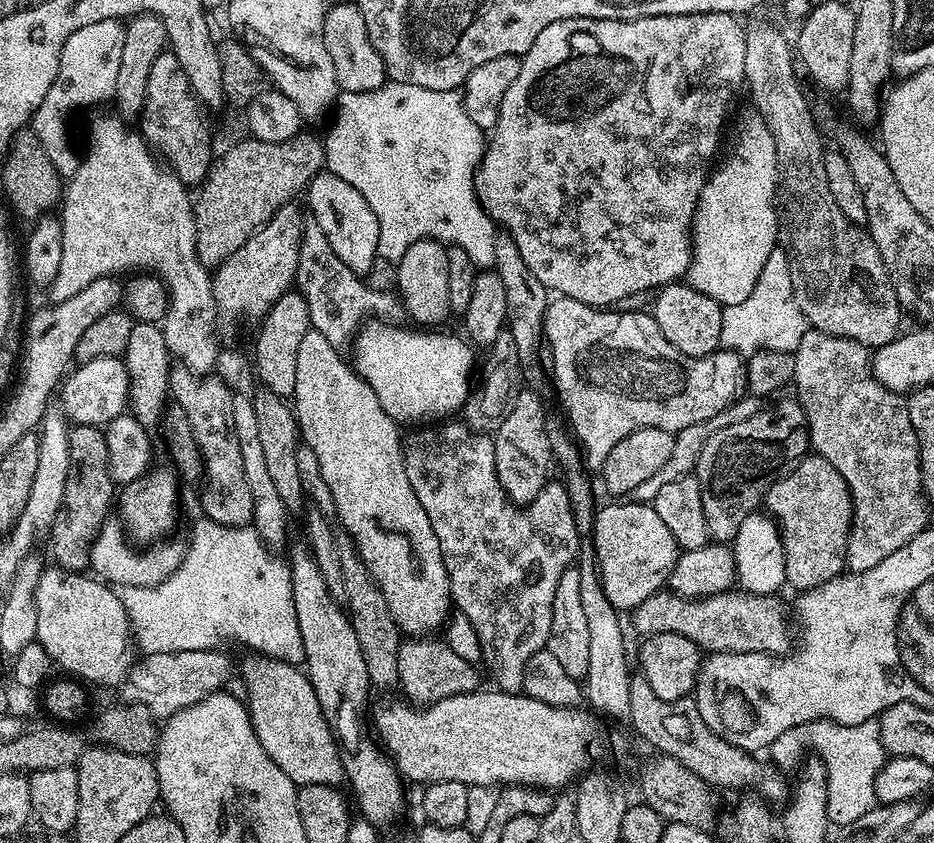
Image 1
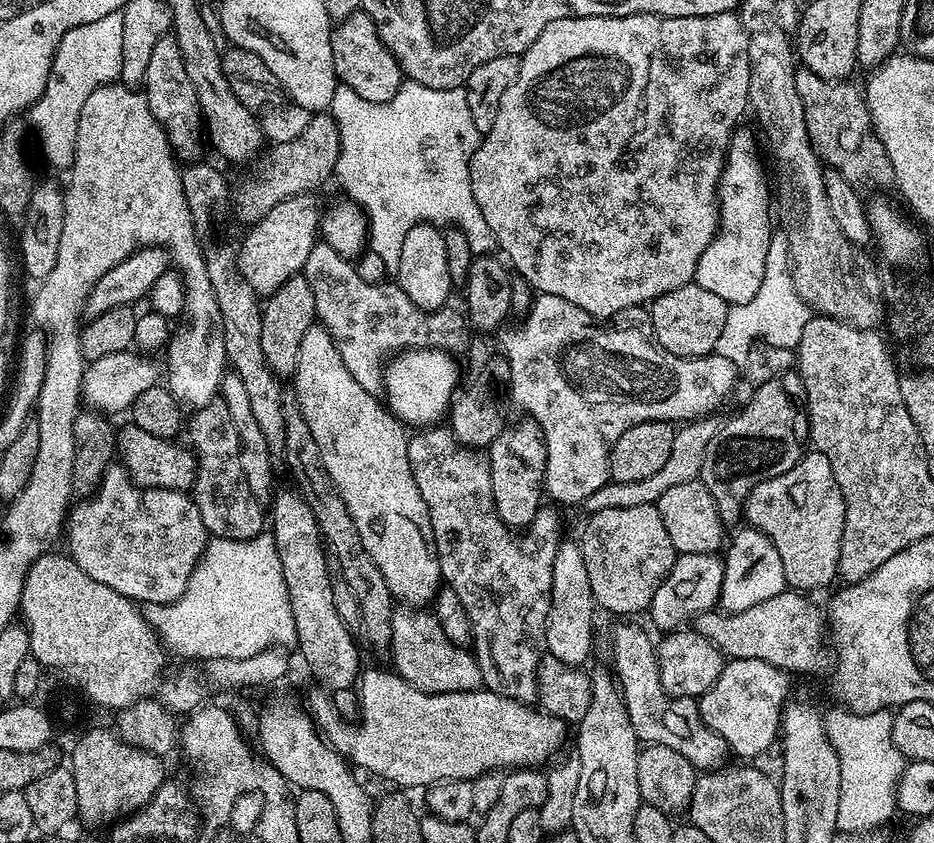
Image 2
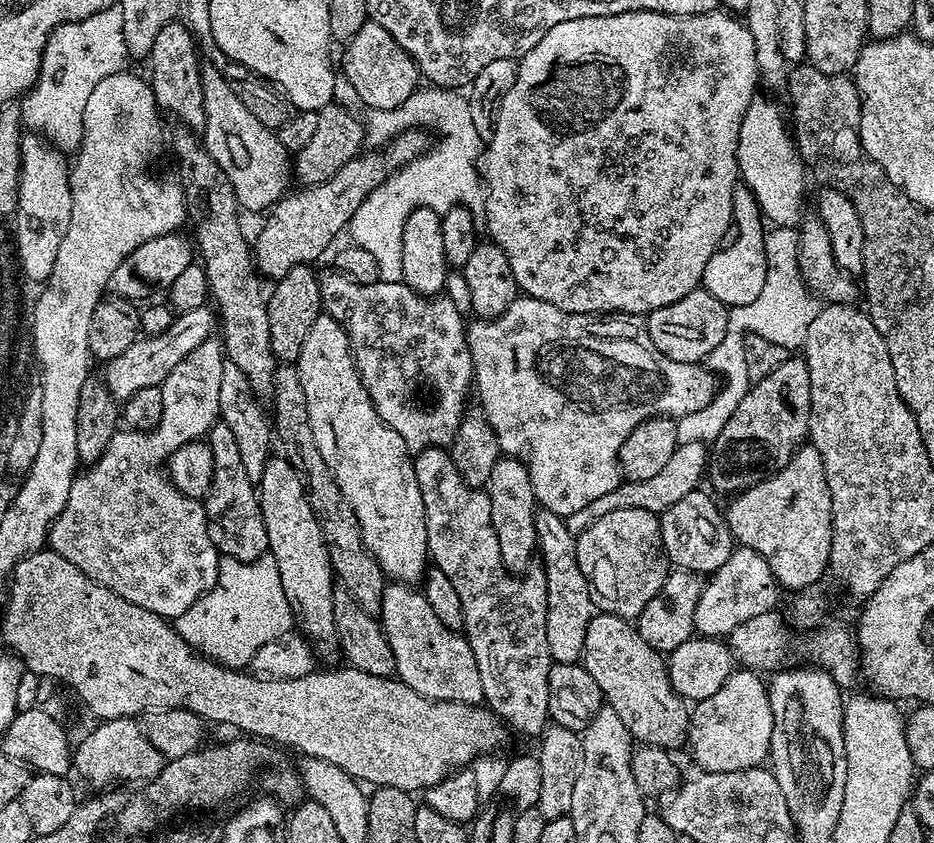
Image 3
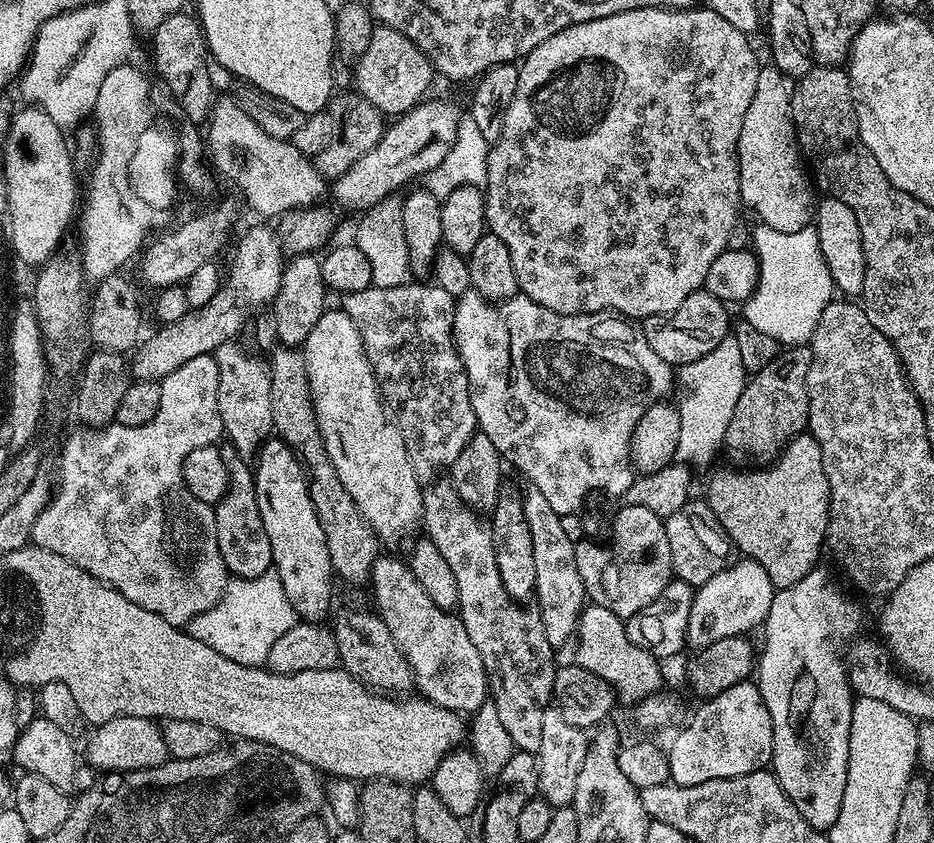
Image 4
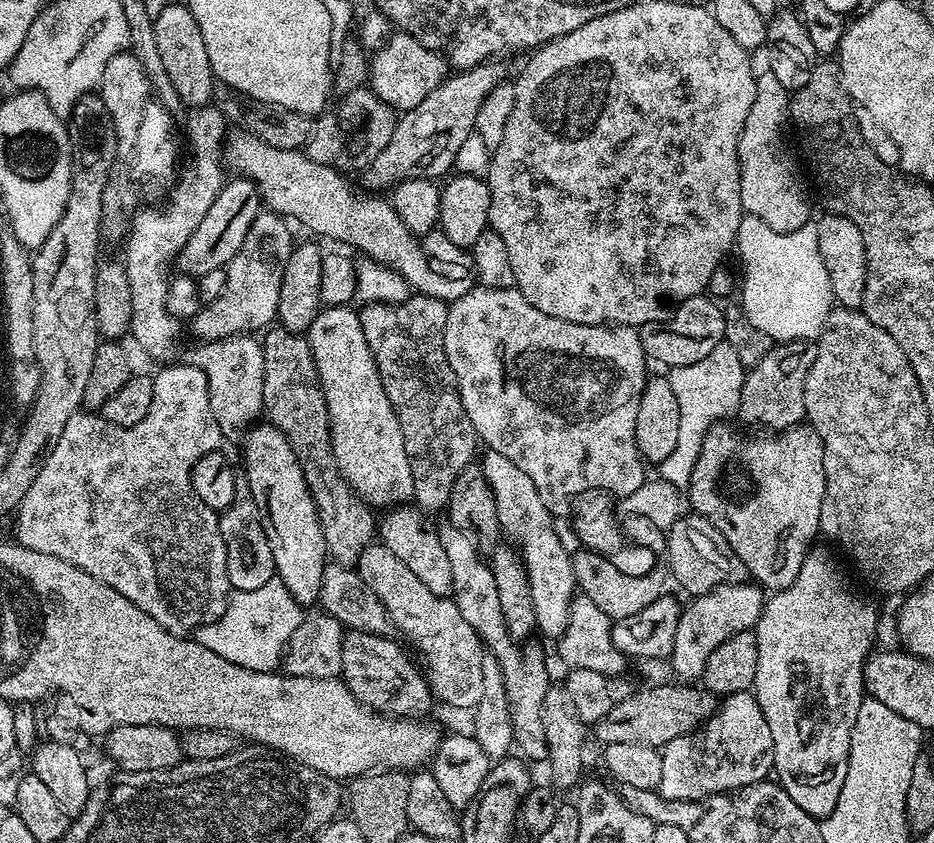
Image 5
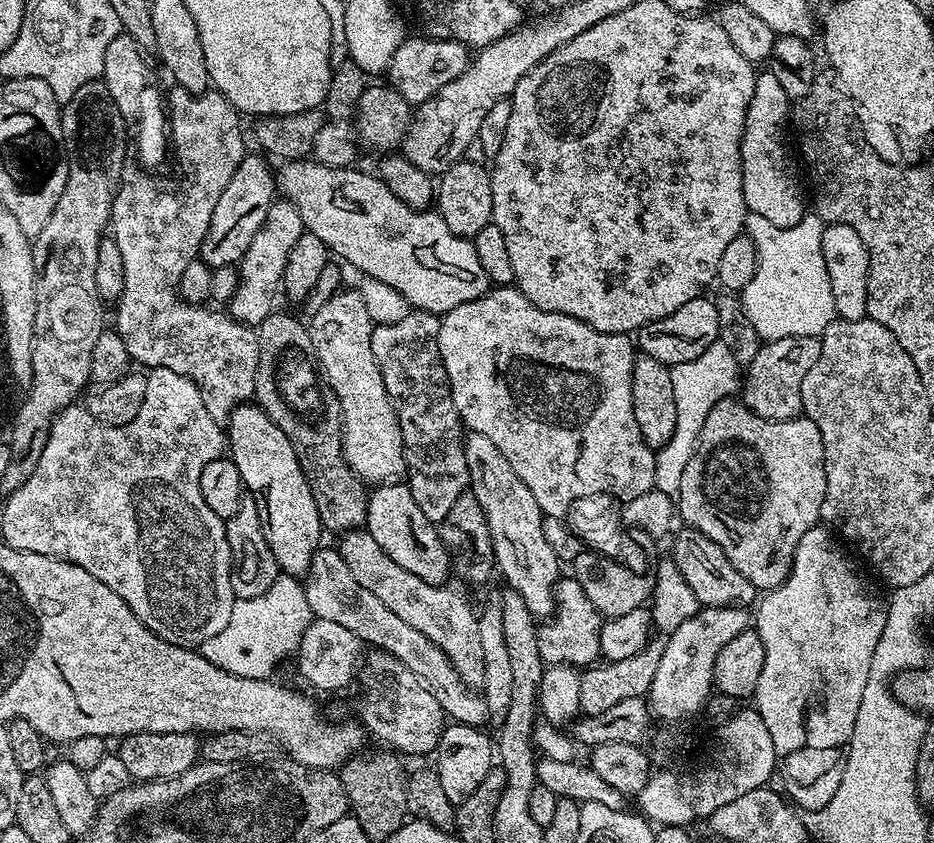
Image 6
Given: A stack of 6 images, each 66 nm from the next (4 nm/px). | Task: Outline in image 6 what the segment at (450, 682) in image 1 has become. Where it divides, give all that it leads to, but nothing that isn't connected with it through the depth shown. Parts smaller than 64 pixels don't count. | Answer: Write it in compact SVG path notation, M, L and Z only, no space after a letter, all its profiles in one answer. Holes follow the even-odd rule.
M367 530L343 533L339 540L338 551L346 566L354 570L357 582L366 586L383 605L394 610L398 617L410 623L414 629L420 630L430 638L430 642L440 647L464 684L473 690L479 689L485 678L482 641L478 633L477 609L468 605L467 598L459 596L452 586L430 586L430 582L422 582L422 578L410 574L410 570L402 570L402 566L398 566L398 562L394 562L394 558L390 558L390 554L386 554L386 550L378 546L378 542L374 542Z

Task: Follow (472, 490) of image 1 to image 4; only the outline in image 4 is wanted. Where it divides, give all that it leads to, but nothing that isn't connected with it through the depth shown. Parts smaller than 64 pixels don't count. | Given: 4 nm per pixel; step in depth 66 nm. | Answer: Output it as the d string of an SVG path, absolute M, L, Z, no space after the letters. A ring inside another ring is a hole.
M433 483L423 489L424 515L422 528L427 539L438 546L442 558L450 565L450 570L458 581L458 615L470 636L470 640L482 657L484 669L487 670L491 703L498 711L502 726L510 735L513 747L522 752L539 753L542 742L542 723L545 710L553 699L553 682L558 667L554 649L547 641L546 630L541 624L539 607L524 608L523 603L508 596L499 577L498 566L495 565L495 552L492 545L492 533L487 523L480 524L481 517L473 509L458 498L451 483Z

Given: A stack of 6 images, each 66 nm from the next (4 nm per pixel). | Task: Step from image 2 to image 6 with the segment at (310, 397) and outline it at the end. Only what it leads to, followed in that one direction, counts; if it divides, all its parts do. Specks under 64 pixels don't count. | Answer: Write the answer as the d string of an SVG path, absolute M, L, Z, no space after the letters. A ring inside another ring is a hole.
M356 290L334 293L310 316L310 335L318 367L340 403L344 430L342 450L346 462L365 485L379 486L399 481L406 469L402 430L386 394L378 362L374 362L374 350L370 350L373 327L370 314L366 314L366 302L362 302Z

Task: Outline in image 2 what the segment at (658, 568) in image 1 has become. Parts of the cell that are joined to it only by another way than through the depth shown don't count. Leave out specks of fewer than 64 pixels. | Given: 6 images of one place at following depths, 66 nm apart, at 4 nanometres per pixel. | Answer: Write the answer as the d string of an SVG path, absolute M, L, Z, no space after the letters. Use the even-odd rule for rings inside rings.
M655 504L631 507L615 507L591 513L587 517L588 525L584 533L578 536L582 550L582 558L586 562L586 575L590 578L590 590L593 601L600 604L608 612L620 616L616 618L632 618L635 612L649 607L664 579L670 574L678 553L670 542L670 534L666 534L666 522L662 522L662 514Z

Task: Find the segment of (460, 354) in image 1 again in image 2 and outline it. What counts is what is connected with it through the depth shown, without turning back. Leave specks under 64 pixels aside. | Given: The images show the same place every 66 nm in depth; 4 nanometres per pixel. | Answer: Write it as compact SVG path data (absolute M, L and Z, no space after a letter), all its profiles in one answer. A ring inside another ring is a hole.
M413 350L411 352L399 353L399 355L397 355L395 359L393 359L391 363L389 363L387 367L385 367L385 370L384 370L383 395L385 397L388 396L388 400L386 399L386 407L388 411L391 412L392 415L395 416L396 419L399 420L401 424L407 426L409 429L412 429L412 430L424 430L424 429L427 429L429 426L439 425L441 421L443 421L445 417L447 417L451 409L453 399L458 392L458 384L456 388L456 364L452 360L455 360L455 359L453 359L453 357L449 355L449 353L443 350Z

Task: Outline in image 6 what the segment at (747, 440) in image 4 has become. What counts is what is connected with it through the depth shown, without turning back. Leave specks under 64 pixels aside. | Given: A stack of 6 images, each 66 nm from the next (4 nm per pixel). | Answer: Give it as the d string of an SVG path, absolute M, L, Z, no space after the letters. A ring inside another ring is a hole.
M791 336L761 343L754 362L747 364L742 376L744 405L767 420L795 420L802 412L802 378L818 362L818 354L822 354L819 336Z

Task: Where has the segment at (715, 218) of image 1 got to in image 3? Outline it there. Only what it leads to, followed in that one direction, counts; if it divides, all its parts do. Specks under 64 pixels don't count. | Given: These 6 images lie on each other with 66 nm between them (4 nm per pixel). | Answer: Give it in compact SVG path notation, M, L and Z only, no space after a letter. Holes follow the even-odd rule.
M738 186L732 192L732 218L734 235L706 262L702 287L704 291L714 294L718 302L727 304L729 309L746 306L762 294L762 285L766 283L766 250L764 237L766 221L760 215L760 207L749 188ZM736 232L736 237L735 236Z

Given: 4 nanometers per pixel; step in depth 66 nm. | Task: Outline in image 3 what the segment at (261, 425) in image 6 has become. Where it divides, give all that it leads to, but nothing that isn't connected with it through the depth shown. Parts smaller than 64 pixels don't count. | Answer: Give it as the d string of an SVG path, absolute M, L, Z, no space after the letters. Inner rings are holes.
M273 455L266 462L266 470L258 482L258 495L268 535L268 552L278 566L278 578L282 578L282 591L286 594L295 627L314 645L317 657L337 655L340 643L334 626L334 573L326 542L322 538L320 519L308 501L308 489L304 487L303 475L283 455Z

